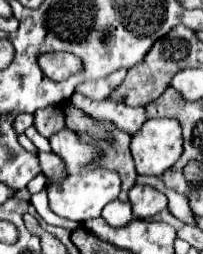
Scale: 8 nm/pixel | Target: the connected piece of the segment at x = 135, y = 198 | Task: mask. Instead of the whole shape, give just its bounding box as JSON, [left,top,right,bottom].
[128,185,168,219]

